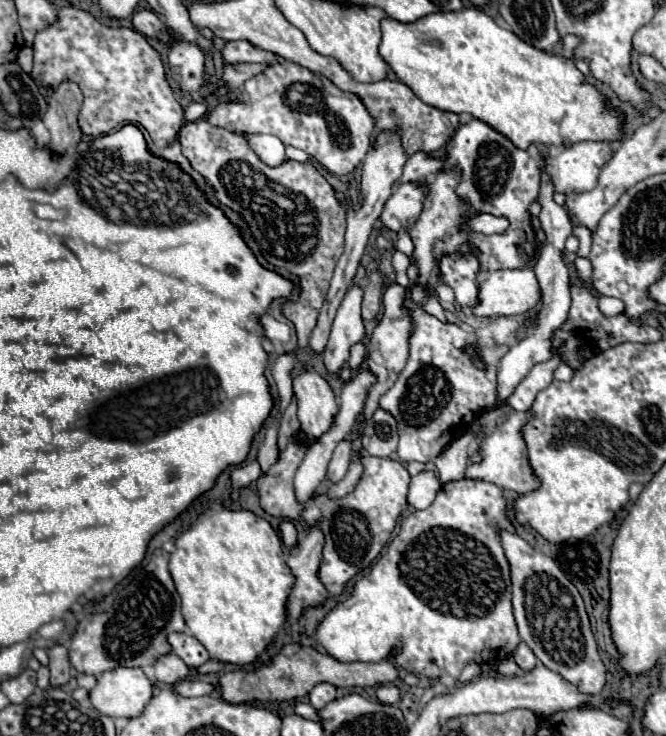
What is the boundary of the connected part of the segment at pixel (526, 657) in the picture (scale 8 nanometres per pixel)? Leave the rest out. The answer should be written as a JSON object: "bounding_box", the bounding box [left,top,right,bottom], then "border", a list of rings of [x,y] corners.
{"bounding_box":[513,643,537,671],"border":[[[519,643],[519,647],[515,649],[515,653],[513,653],[513,657],[515,657],[515,661],[517,661],[517,665],[523,669],[523,671],[529,671],[529,669],[533,669],[535,667],[535,663],[537,663],[537,657],[535,657],[535,653],[529,649],[529,645],[527,643]]]}

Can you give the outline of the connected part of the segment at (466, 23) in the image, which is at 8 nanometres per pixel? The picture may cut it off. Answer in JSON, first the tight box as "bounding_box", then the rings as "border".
{"bounding_box":[381,7,625,149],"border":[[[475,7],[433,13],[413,23],[385,19],[381,31],[381,57],[419,99],[425,99],[425,103],[443,111],[471,113],[475,119],[505,135],[519,149],[527,149],[533,143],[553,147],[567,147],[581,141],[613,143],[625,137],[625,115],[615,109],[595,85],[585,81],[585,75],[575,67],[573,59],[525,43],[513,31],[501,29],[489,15]]]}

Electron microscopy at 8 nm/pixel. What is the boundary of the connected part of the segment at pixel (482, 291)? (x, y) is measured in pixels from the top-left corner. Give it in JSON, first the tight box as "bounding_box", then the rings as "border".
{"bounding_box":[471,263,541,317],"border":[[[533,263],[525,271],[487,271],[479,275],[479,303],[471,309],[477,317],[495,317],[495,315],[519,315],[533,309],[541,299],[539,283],[533,275]]]}

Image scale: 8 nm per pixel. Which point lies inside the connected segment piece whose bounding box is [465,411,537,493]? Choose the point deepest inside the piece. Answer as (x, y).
(503, 461)

